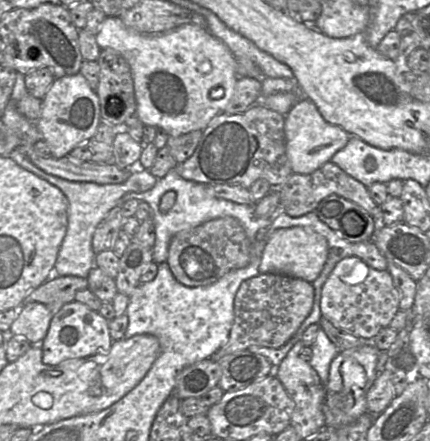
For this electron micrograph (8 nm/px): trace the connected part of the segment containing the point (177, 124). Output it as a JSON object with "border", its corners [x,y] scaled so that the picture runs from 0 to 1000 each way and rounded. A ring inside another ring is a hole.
{"border":[[[267,36],[242,43],[221,91],[237,113],[272,116],[300,145],[321,270],[335,286],[379,293],[395,311],[472,297],[498,265],[521,256],[544,215],[556,175],[547,129],[479,63],[421,57],[391,73],[347,77],[298,63]]]}

